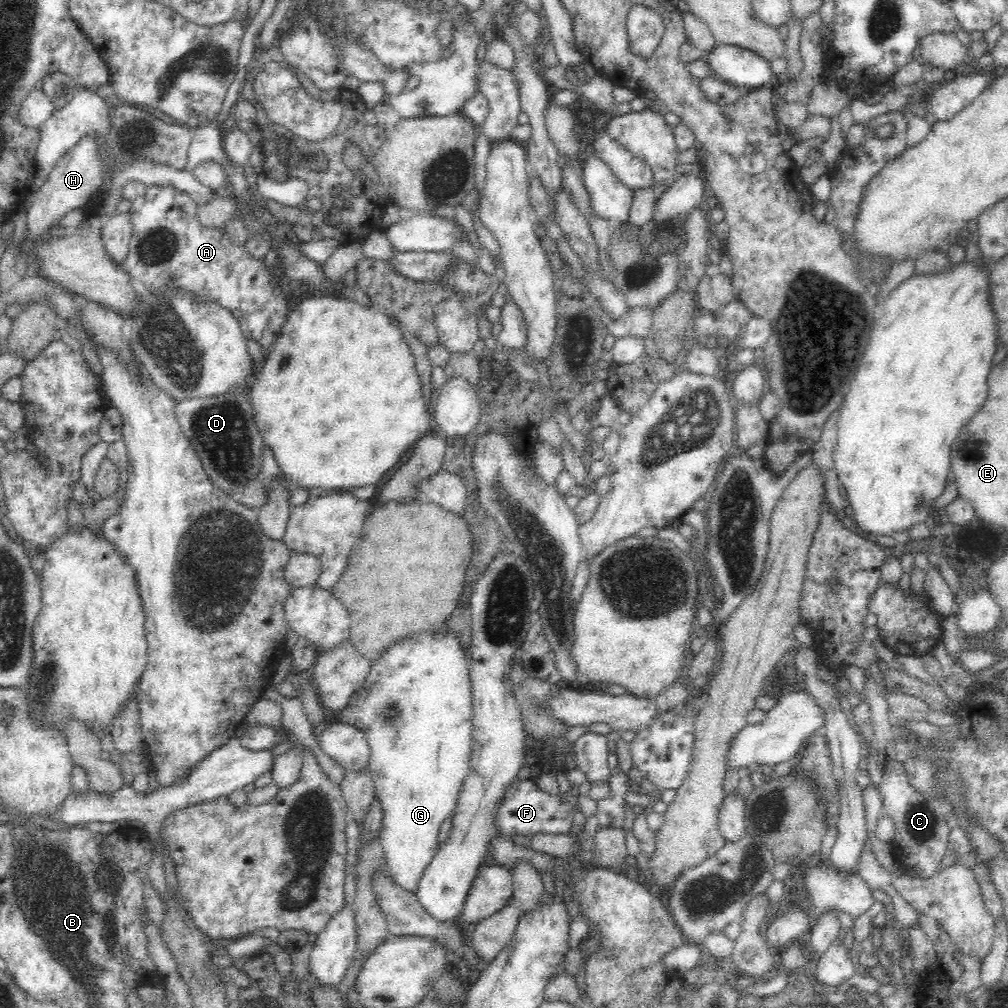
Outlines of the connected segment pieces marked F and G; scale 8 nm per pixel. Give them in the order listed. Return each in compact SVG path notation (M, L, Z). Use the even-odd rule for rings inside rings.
M516 779L509 790L506 790L497 821L503 832L503 837L515 839L529 839L538 833L542 834L569 834L573 823L575 806L564 802L559 796L553 796L538 789L531 779Z
M441 630L438 633L434 632L434 634L414 634L413 637L404 638L402 642L396 642L396 644L390 646L382 654L382 658L378 662L372 663L370 672L368 672L361 690L356 691L350 696L348 704L343 709L327 716L330 721L344 721L366 731L366 739L368 739L371 750L368 765L374 782L375 800L379 803L383 813L382 826L378 839L380 847L382 847L384 860L386 860L387 872L400 888L414 895L418 892L418 886L420 886L424 870L428 868L434 856L438 853L438 846L440 846L440 826L442 826L444 820L448 820L453 815L461 792L462 782L464 782L464 777L469 771L469 762L473 747L473 722L471 721L473 704L471 700L472 691L468 656L456 638Z

